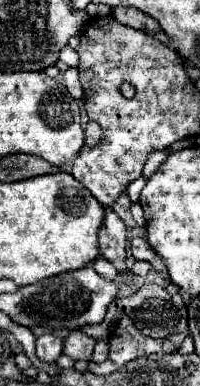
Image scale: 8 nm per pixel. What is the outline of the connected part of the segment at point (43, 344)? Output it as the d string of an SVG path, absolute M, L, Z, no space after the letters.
M41 335L41 339L37 339L37 351L35 351L35 355L39 357L39 361L55 363L59 359L61 351L63 351L63 339L61 337Z

